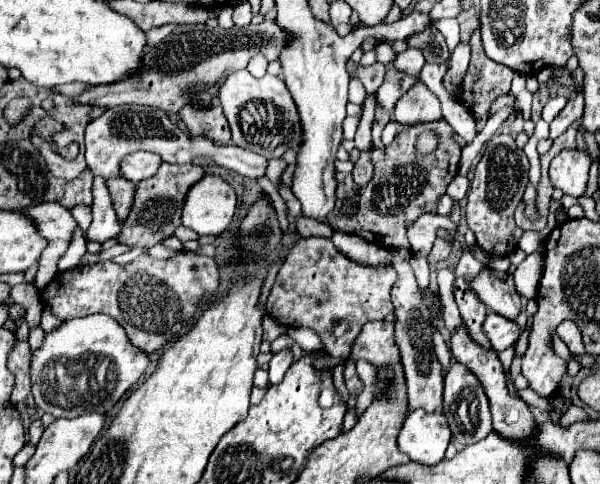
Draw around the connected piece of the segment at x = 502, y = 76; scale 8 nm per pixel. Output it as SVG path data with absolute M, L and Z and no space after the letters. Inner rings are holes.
M480 29L472 33L470 47L472 47L472 59L468 73L464 77L464 87L462 87L464 93L460 95L460 99L476 117L476 127L480 131L488 119L488 109L492 101L498 95L510 93L510 81L514 71L486 57L480 39Z

